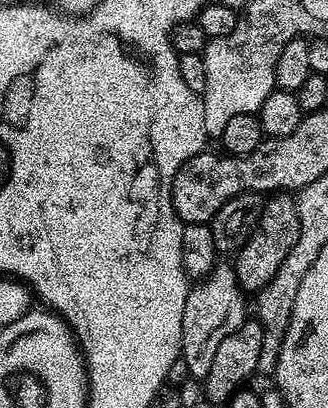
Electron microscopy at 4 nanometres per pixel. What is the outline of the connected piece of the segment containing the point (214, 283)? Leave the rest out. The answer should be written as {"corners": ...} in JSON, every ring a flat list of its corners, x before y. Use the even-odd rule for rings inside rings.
{"corners":[[217,263,208,274,200,278,199,283,194,284,187,295,187,303,183,307,183,335,181,336,181,355,180,358,187,361,187,371,190,378,204,379,207,371,211,371,211,362,215,360,215,351,227,335,235,332,240,325,247,319,245,313,245,300,247,294,237,282,237,276,232,264]]}

